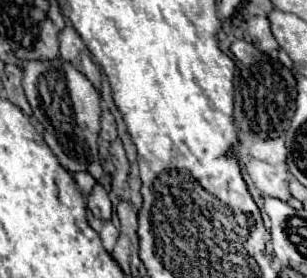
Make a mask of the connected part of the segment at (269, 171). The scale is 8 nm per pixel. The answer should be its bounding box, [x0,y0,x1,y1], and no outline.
[247,158,291,202]

